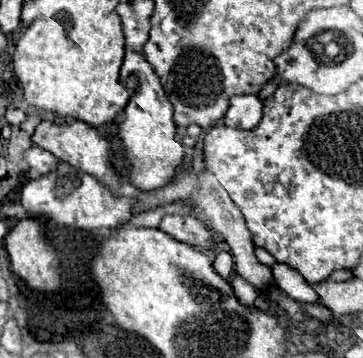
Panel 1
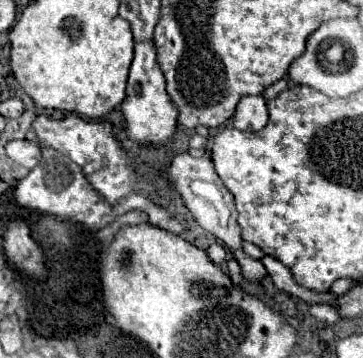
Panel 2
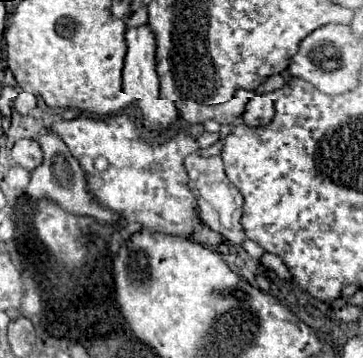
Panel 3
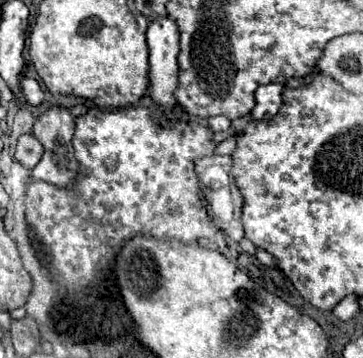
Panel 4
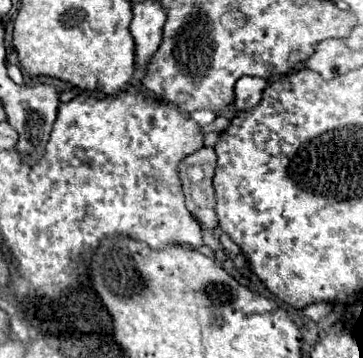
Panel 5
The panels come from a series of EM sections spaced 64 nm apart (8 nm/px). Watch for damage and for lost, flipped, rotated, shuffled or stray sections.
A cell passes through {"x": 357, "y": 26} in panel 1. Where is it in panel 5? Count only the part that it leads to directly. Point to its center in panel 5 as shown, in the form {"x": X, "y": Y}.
{"x": 331, "y": 59}

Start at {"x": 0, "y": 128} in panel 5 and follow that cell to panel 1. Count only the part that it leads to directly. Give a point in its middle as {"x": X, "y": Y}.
{"x": 38, "y": 159}

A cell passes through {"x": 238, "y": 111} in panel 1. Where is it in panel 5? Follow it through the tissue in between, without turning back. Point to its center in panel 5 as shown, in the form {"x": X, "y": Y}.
{"x": 248, "y": 91}

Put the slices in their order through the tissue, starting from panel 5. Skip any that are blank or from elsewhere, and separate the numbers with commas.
5, 4, 3, 2, 1

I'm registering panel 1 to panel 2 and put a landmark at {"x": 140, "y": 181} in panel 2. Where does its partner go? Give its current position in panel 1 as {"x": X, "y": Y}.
{"x": 146, "y": 187}

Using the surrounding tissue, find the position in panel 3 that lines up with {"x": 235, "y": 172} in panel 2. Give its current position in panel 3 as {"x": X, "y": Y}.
{"x": 243, "y": 173}

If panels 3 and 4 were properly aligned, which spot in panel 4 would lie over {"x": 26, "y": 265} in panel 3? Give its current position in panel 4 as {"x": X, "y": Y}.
{"x": 27, "y": 261}

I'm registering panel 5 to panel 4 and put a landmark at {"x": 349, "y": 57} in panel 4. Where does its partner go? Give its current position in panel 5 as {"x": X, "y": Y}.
{"x": 329, "y": 57}

